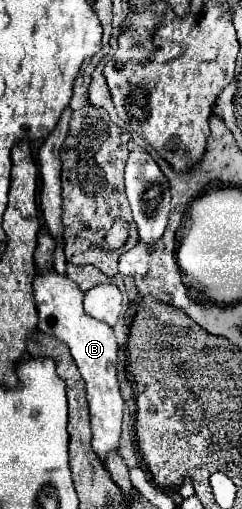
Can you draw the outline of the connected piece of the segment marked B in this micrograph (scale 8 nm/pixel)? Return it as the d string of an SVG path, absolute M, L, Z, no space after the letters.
M38 273L34 279L34 297L38 309L38 331L58 337L58 341L66 343L80 373L86 381L88 405L90 405L90 423L92 423L92 449L98 459L104 463L110 453L114 453L120 445L122 433L122 411L124 399L120 395L118 379L116 379L116 363L118 363L118 343L110 325L94 321L82 309L84 293L78 285L54 273Z

